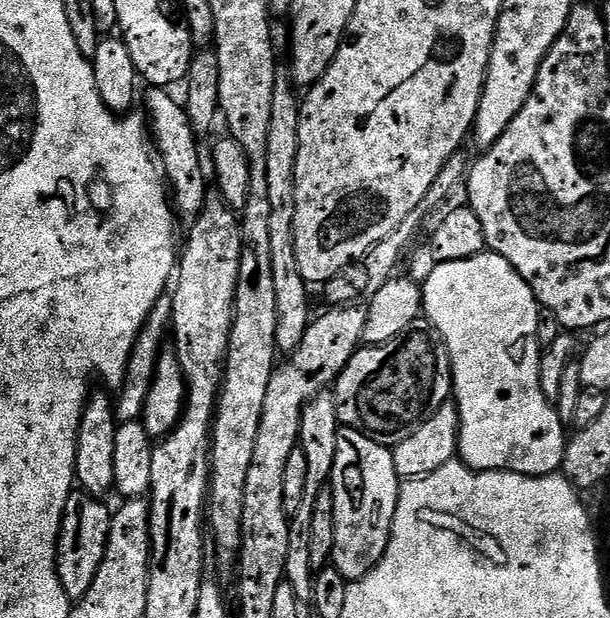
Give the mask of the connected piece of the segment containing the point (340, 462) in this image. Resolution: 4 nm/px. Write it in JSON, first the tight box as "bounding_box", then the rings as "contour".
{"bounding_box":[330,428,400,582],"contour":[[[353,428],[337,430],[337,456],[330,481],[334,514],[331,563],[350,582],[362,579],[386,554],[392,537],[394,510],[398,506],[400,475],[394,470],[391,447],[366,438]]]}

